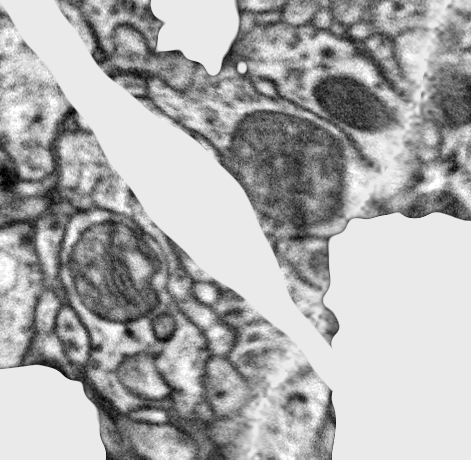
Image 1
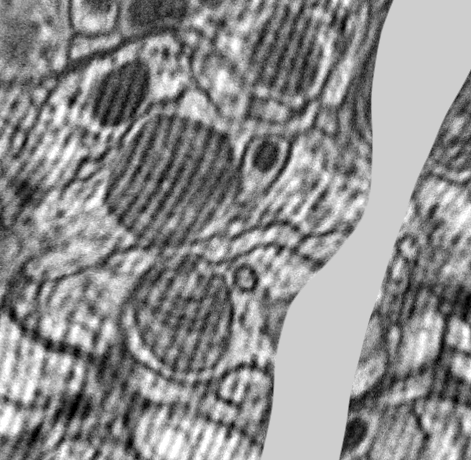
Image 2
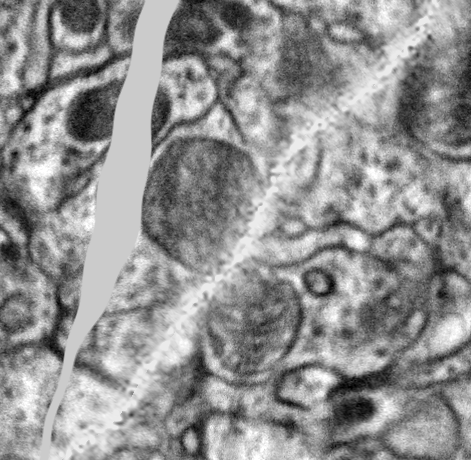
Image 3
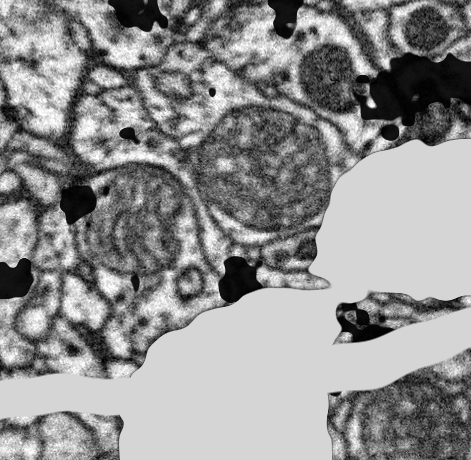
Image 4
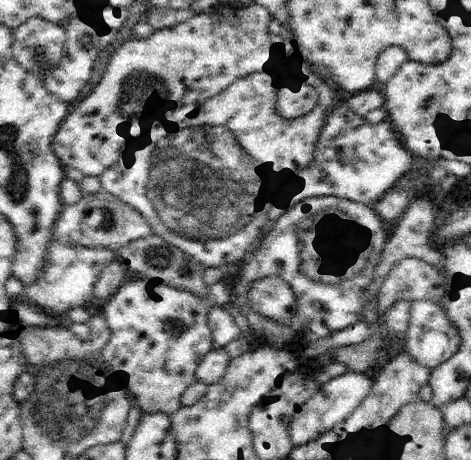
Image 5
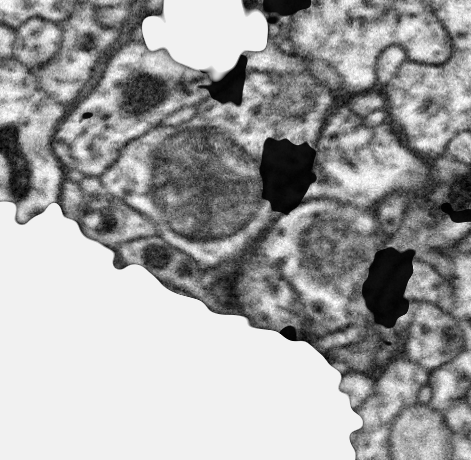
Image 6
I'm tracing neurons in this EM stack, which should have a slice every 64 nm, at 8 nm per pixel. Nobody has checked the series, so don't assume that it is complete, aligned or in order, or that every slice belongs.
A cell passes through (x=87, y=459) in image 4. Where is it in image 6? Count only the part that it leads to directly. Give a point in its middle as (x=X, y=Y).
(x=420, y=442)

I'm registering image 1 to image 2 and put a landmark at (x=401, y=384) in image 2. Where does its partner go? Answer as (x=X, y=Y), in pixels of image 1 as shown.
(x=112, y=429)

